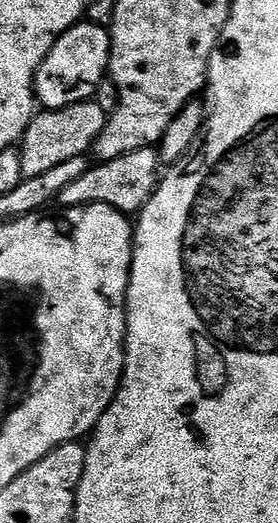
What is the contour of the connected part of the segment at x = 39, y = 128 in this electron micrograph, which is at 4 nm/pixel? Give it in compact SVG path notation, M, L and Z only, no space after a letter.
M94 100L78 102L60 110L36 113L29 128L23 133L21 145L18 147L24 178L41 176L49 172L49 168L54 168L65 160L73 160L73 156L87 154L94 147L97 136L101 136L108 117Z

